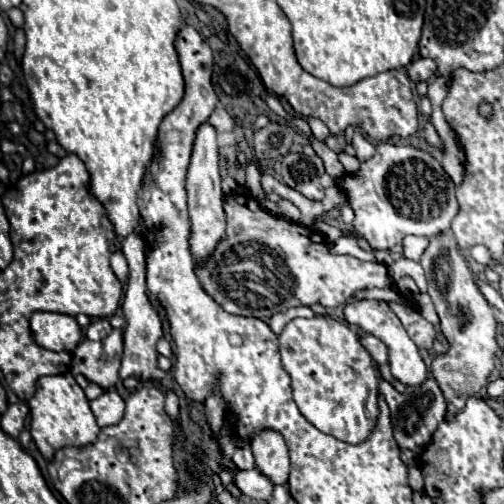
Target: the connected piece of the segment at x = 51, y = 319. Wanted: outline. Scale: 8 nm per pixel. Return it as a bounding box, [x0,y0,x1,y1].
[30,311,82,353]

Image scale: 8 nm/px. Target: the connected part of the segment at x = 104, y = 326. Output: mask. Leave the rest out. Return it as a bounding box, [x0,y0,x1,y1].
[86,319,112,341]

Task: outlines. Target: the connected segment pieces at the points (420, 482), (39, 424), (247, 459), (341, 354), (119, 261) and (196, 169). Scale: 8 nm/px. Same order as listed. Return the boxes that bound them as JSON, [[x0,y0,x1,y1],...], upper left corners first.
[[409,466,424,491],[28,373,100,459],[232,447,254,469],[280,315,378,445],[110,251,128,281],[186,123,226,265]]

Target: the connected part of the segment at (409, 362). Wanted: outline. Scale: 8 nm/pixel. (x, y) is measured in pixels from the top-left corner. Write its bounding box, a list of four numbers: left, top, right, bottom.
[344,301,428,387]

